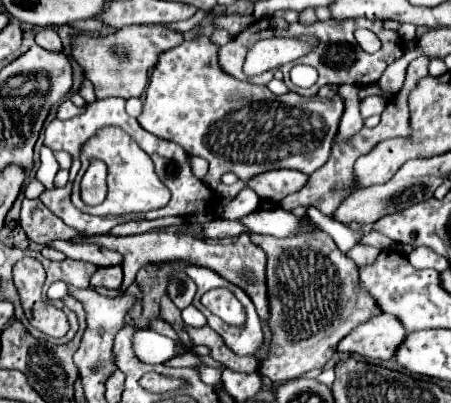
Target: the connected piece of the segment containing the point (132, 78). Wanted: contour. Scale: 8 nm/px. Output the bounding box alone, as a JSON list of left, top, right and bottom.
[70,26,182,98]

